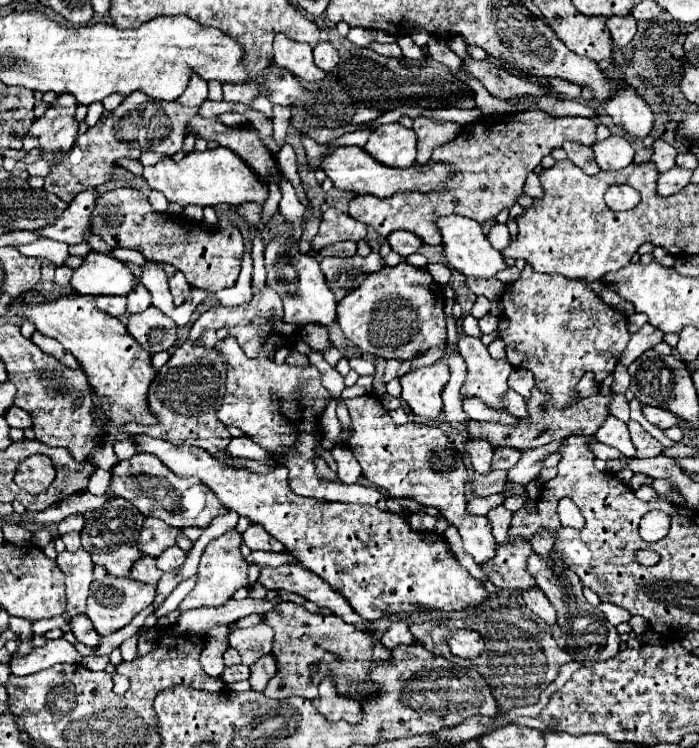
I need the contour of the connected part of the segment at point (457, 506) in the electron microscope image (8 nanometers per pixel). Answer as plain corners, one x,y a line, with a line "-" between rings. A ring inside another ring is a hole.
375,395
345,399
345,403
351,415
351,429
347,431
345,445
355,453
363,467
363,475
375,487
383,489
387,497
413,499
423,507
435,507
441,517
461,531
463,549
473,555
475,563
491,559
497,549
491,525
485,517
473,517
465,511
465,485
469,481
469,473
463,463
463,455
455,449
445,431
433,423
397,425

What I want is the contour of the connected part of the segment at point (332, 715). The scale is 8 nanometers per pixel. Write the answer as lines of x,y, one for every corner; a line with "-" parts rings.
331,675
323,677
319,683
319,697
313,699
313,705
317,711
327,717
329,721
349,721
359,723
361,721
361,705
357,699
341,695
337,691
337,685
331,681

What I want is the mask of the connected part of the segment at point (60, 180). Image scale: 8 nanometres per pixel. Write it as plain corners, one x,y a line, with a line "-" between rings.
191,77
179,101
151,101
151,97
147,95
141,95
141,99
147,101
135,103
133,93
123,101
119,109
115,109
113,113
103,113
99,123
89,127
83,135
79,135
69,151
57,151
43,187
63,201
73,201
77,193
107,183
113,175
117,159
121,157
135,159
135,149
139,151
153,149
165,155
177,153
179,147
183,145
189,119
197,113
197,107
207,99
207,81
203,81
201,77

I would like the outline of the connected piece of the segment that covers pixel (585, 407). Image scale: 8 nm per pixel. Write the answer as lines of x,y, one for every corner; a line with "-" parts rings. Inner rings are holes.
535,385
531,391
531,399
527,401
527,413
529,415
523,419
517,419
515,427
509,427
503,423
489,423
489,421
473,421
471,419
471,421
467,421
467,431
469,431
471,439
483,439
493,449
513,447
517,451
529,451
529,449
545,445
545,443
565,439
569,435
593,435
609,413
607,411
609,401
611,401
609,395
607,397
605,395
591,395
591,397
575,401
575,405
567,405
567,409
555,409
555,405
551,405
551,397
547,397

